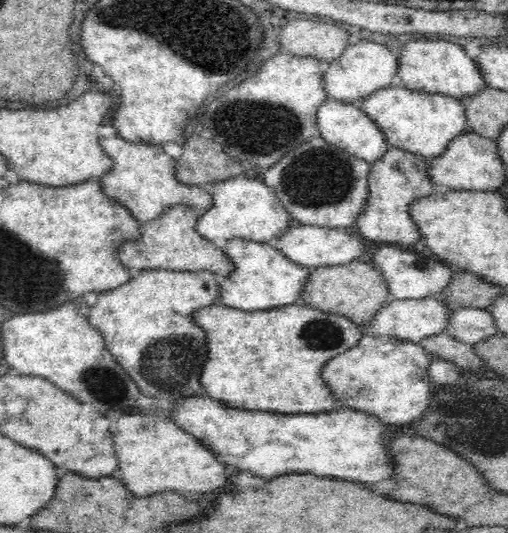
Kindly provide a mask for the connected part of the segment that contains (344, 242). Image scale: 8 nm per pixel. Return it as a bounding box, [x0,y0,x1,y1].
[278,224,364,269]

